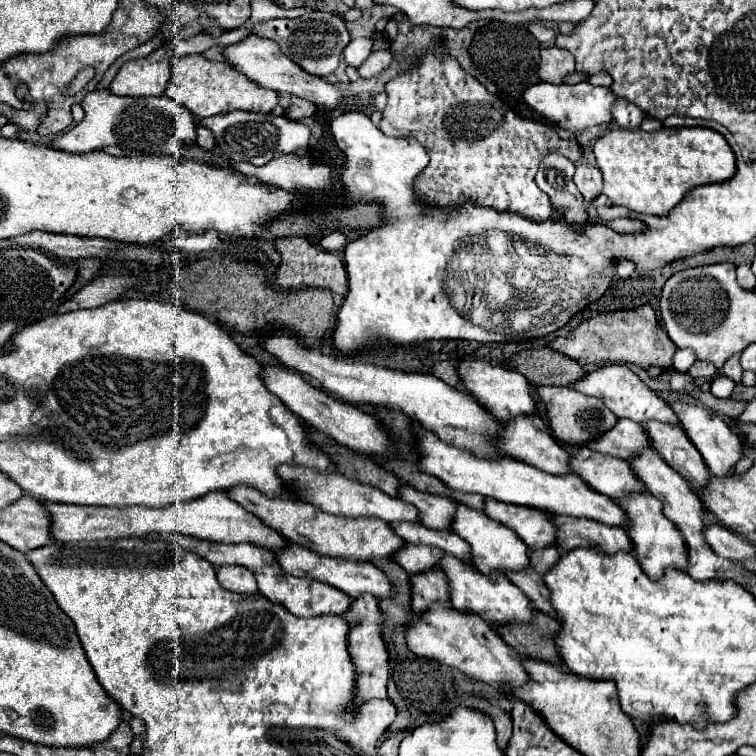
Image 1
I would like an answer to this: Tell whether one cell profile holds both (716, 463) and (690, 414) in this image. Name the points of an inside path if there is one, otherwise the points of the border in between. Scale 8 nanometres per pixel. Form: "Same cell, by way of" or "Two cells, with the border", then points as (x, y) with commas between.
Same cell, by way of (708, 432)

